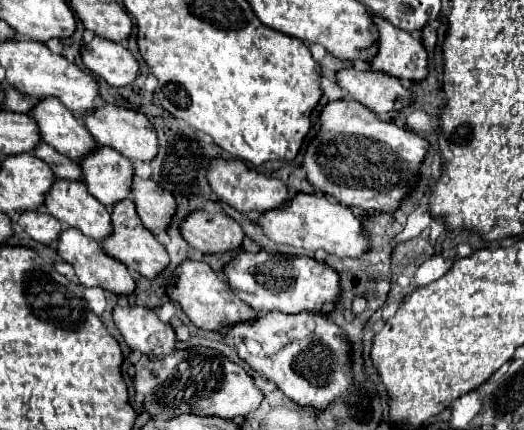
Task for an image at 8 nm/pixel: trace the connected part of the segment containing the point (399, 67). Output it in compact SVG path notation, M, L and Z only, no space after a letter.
M375 17L375 25L379 29L379 53L371 61L371 67L401 81L425 81L429 75L429 63L421 39L393 27L381 17Z

